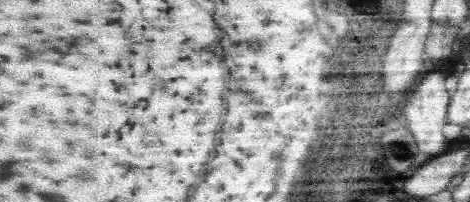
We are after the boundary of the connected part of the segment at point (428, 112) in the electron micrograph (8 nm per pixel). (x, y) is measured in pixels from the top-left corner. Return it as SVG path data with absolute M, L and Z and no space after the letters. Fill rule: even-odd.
M433 70L431 74L427 72L423 77L423 82L412 91L409 100L405 102L403 108L403 119L409 126L409 130L415 134L419 146L423 152L429 152L433 156L441 154L447 148L447 136L443 133L443 128L449 123L447 112L449 112L449 100L452 100L449 90L447 90L447 72L445 70Z

